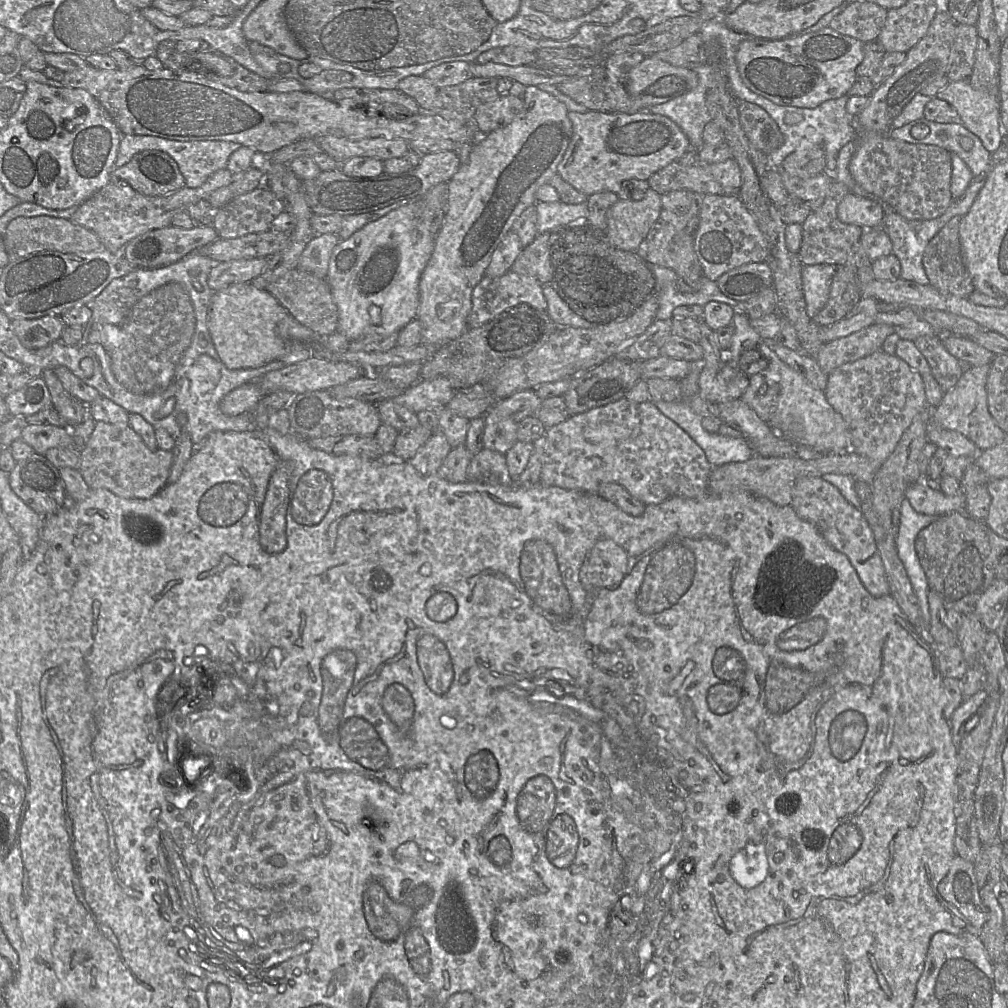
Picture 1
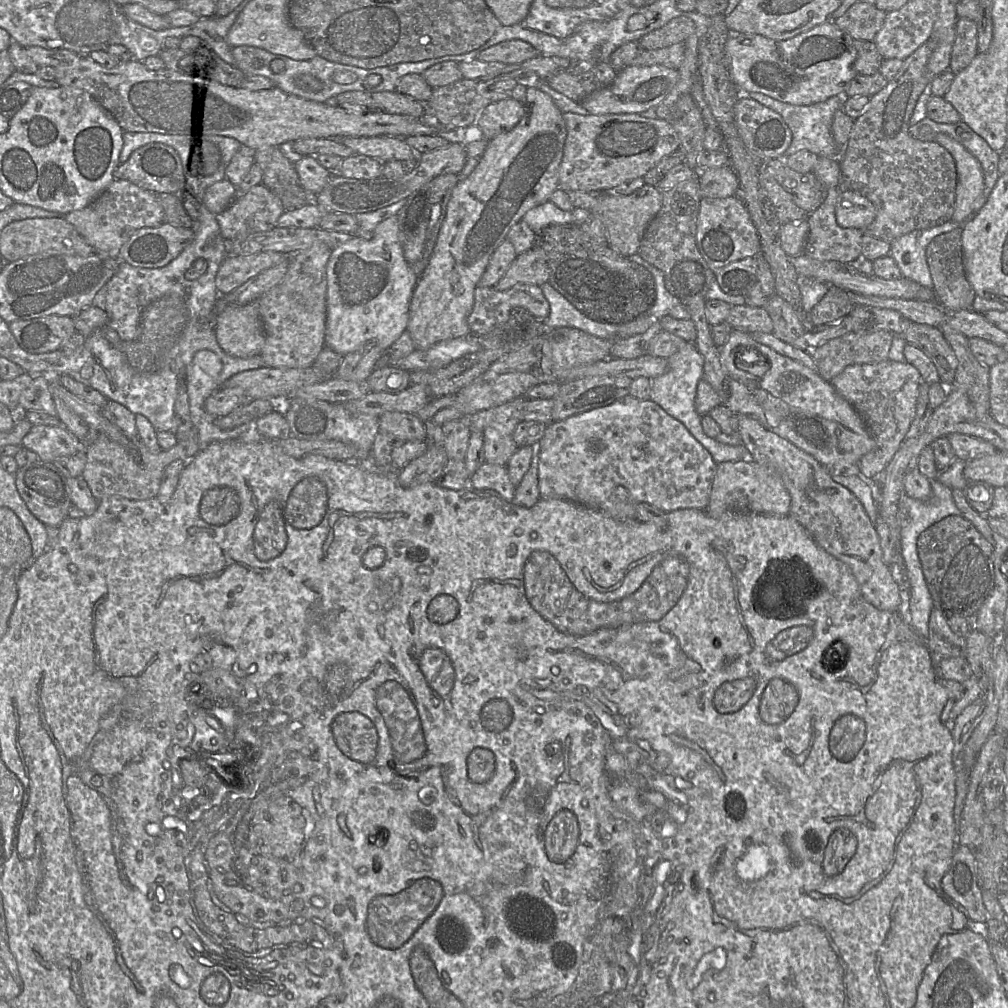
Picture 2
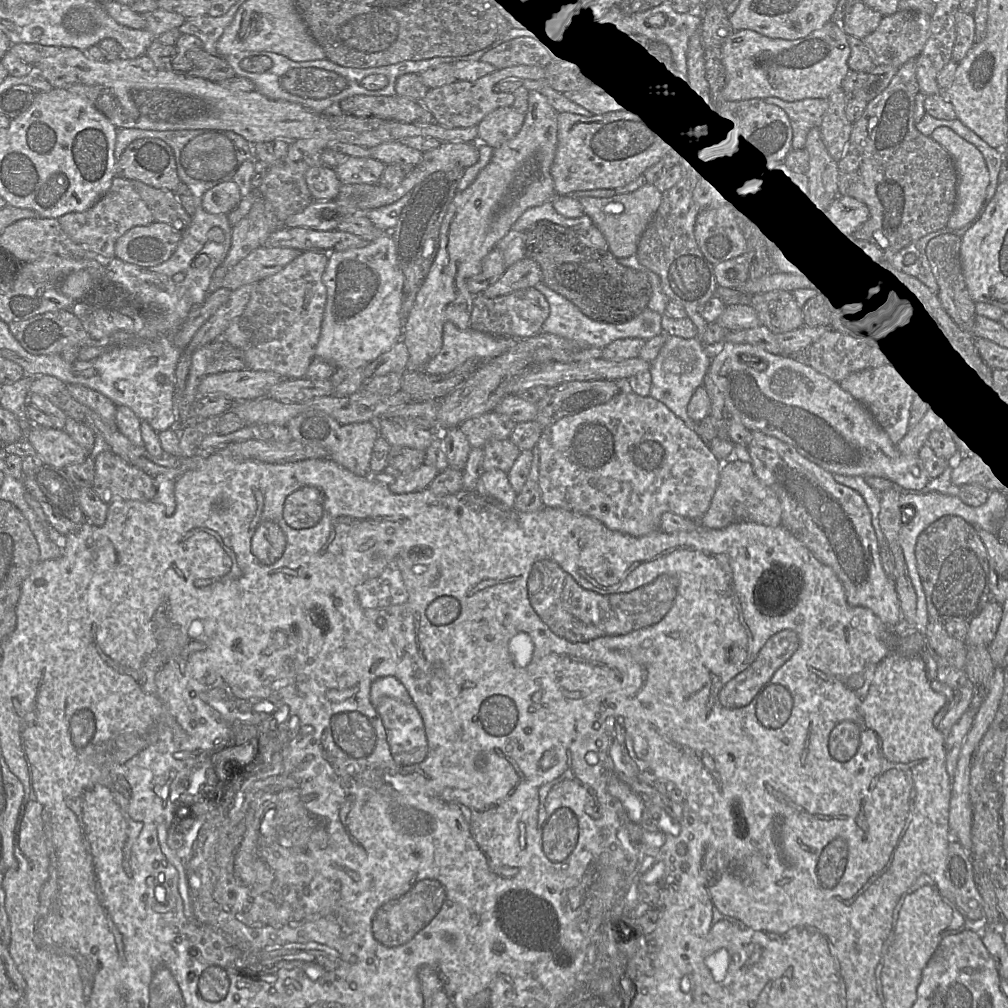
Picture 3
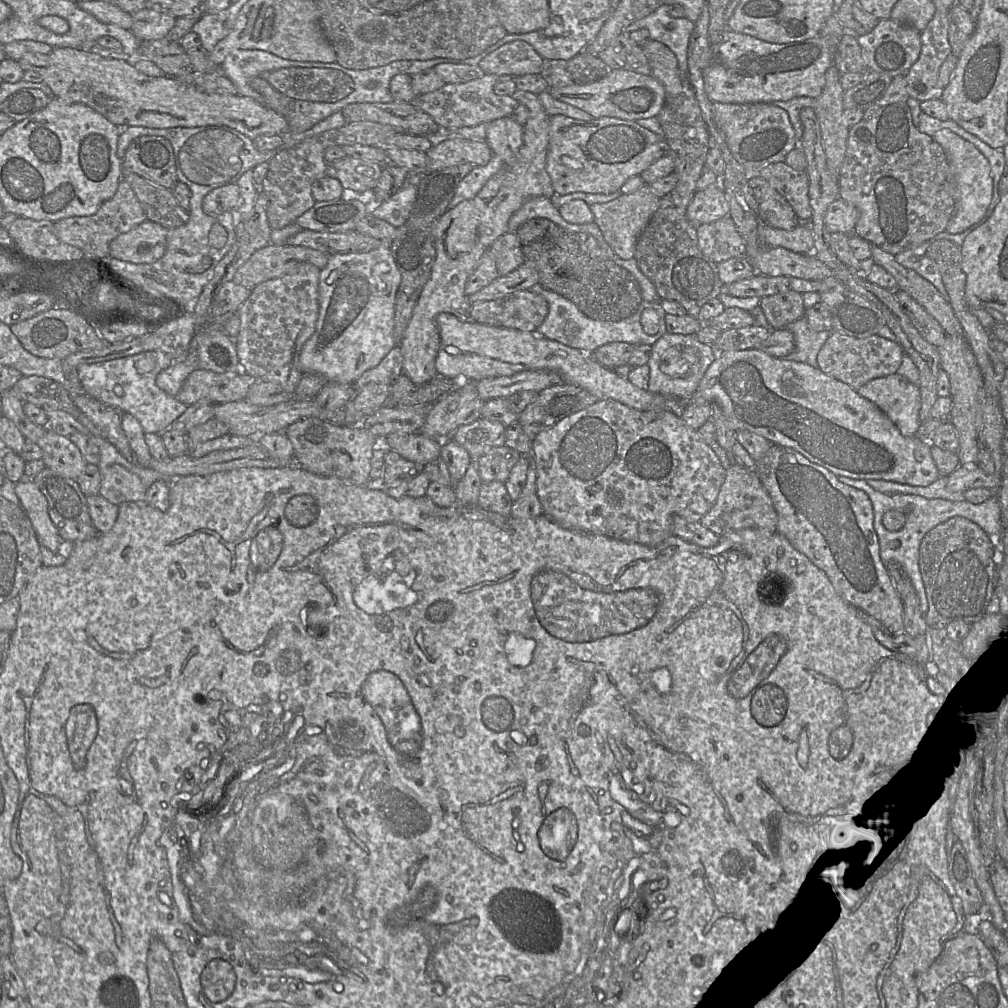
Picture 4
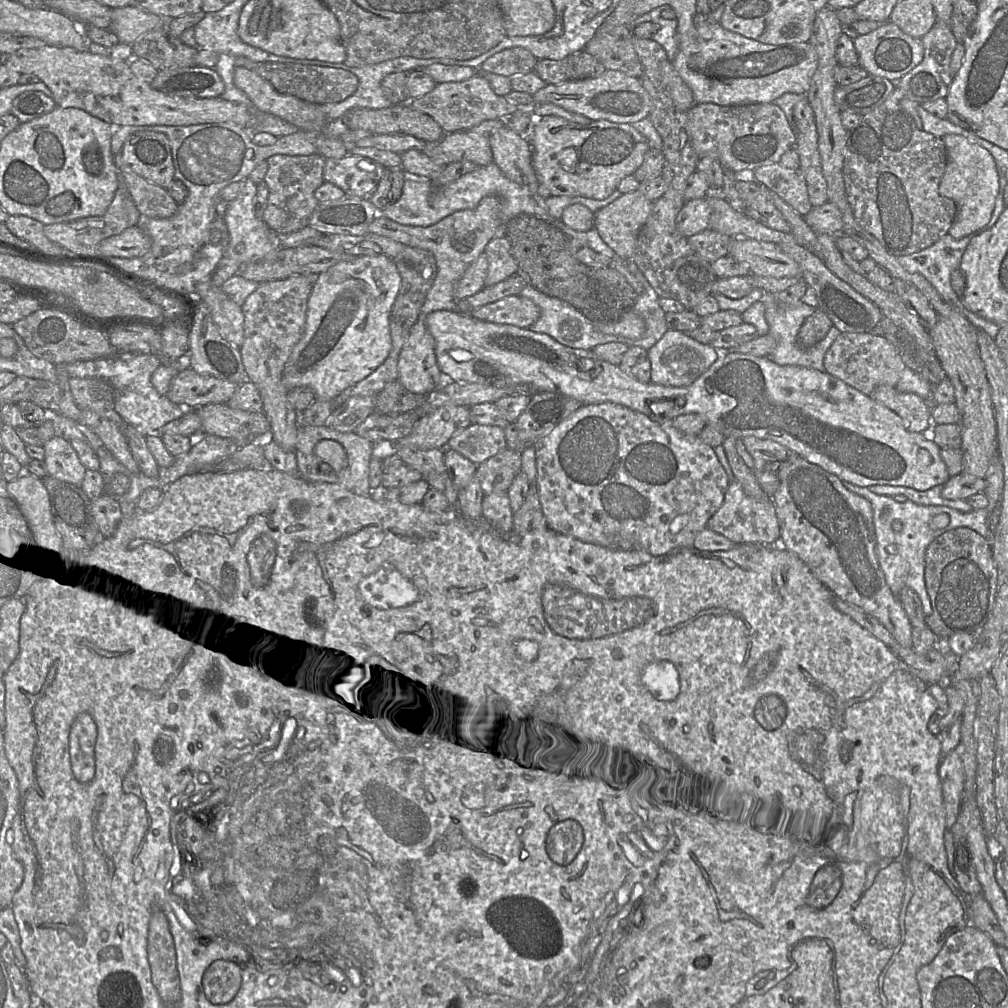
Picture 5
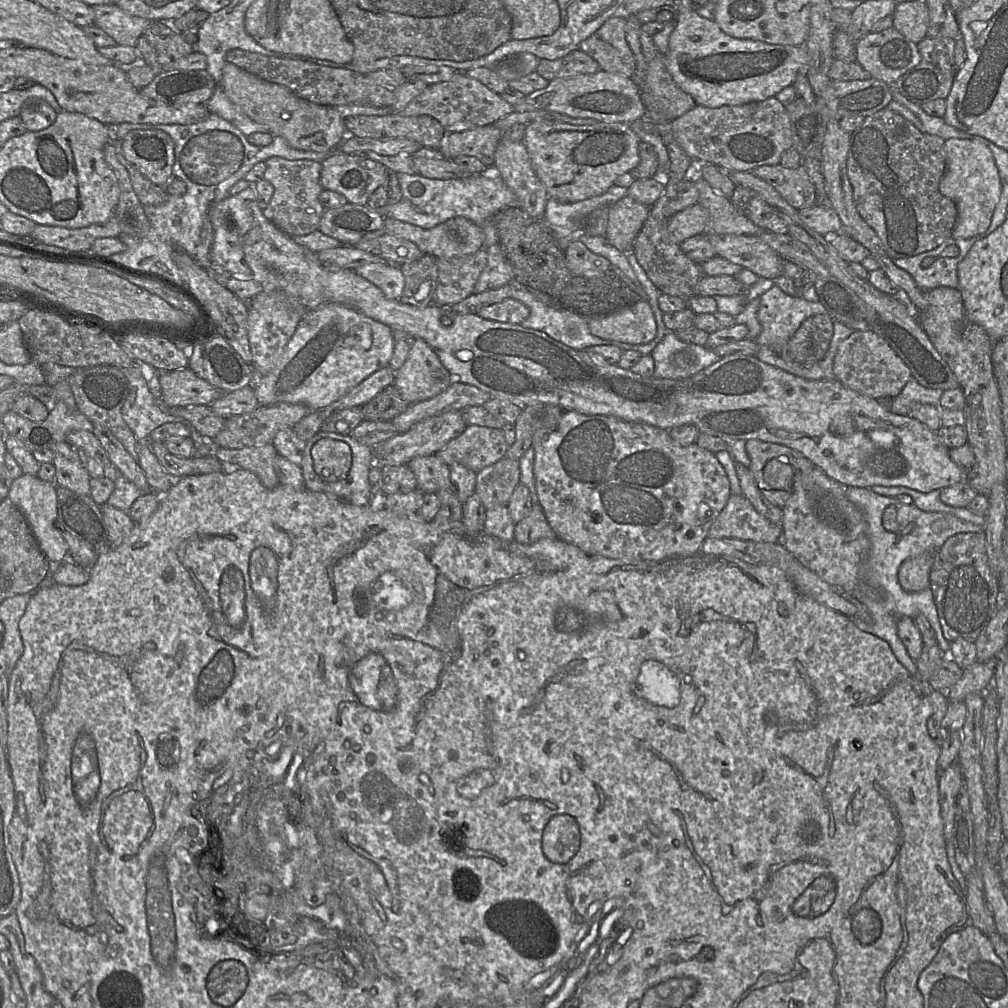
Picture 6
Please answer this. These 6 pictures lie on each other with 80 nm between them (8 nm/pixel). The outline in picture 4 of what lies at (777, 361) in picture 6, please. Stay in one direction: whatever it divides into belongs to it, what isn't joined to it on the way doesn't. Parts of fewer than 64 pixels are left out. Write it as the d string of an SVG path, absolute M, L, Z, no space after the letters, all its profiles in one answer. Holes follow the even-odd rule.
M805 315L785 328L790 330L794 336L795 349L783 359L806 363L817 368L818 352L833 331L812 330Z

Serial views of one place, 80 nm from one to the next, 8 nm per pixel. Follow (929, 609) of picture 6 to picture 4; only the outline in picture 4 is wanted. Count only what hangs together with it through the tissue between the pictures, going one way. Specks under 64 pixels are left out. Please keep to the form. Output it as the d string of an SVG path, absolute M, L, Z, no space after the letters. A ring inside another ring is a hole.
M838 476L843 484L863 491L870 499L874 511L874 528L880 545L880 557L886 566L889 562L898 563L911 583L920 599L920 609L924 616L929 610L925 586L919 567L919 548L924 536L935 526L952 517L963 517L977 524L991 540L1000 541L1004 527L1001 519L1001 506L997 495L990 500L974 505L965 501L964 492L951 492L947 490L948 477L940 476L927 487L916 487L885 480L857 480ZM897 509L906 515L904 527L897 531L888 531L882 519L888 510Z

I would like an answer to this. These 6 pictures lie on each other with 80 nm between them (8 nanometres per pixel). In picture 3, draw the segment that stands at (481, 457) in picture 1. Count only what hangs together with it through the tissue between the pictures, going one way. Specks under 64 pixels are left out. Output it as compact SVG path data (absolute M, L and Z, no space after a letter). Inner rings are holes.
M499 469L484 471L478 479L475 491L489 498L504 509L514 508L516 493L513 490L508 474Z

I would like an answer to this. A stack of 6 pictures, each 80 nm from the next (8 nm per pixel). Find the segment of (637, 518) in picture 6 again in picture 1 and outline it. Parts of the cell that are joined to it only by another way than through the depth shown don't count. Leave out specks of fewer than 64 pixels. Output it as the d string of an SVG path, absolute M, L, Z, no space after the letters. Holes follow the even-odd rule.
M625 397L570 416L545 431L540 482L567 490L597 494L603 483L617 483L645 505L660 504L671 497L700 498L708 492L713 467L702 448L674 421L667 418L654 402L632 402Z

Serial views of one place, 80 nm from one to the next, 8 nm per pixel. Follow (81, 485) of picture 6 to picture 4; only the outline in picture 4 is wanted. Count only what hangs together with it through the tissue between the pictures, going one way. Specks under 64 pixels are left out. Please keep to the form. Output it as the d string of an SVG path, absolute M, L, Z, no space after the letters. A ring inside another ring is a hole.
M48 430L37 445L43 451L42 459L46 467L72 480L76 480L84 472L87 463L69 437Z

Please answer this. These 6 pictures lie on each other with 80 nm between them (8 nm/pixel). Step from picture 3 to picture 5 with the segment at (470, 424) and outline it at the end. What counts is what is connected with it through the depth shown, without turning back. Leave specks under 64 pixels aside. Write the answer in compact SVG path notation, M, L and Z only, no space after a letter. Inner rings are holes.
M471 424L453 436L448 441L445 449L457 451L478 466L506 448L507 442L503 428L491 425Z

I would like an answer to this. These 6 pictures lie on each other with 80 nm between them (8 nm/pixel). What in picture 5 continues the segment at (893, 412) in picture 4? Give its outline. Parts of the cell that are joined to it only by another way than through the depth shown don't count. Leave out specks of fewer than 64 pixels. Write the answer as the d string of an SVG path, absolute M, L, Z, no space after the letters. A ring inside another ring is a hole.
M879 386L868 396L899 415L911 432L922 433L932 426L931 407L914 393L900 393L895 387Z

